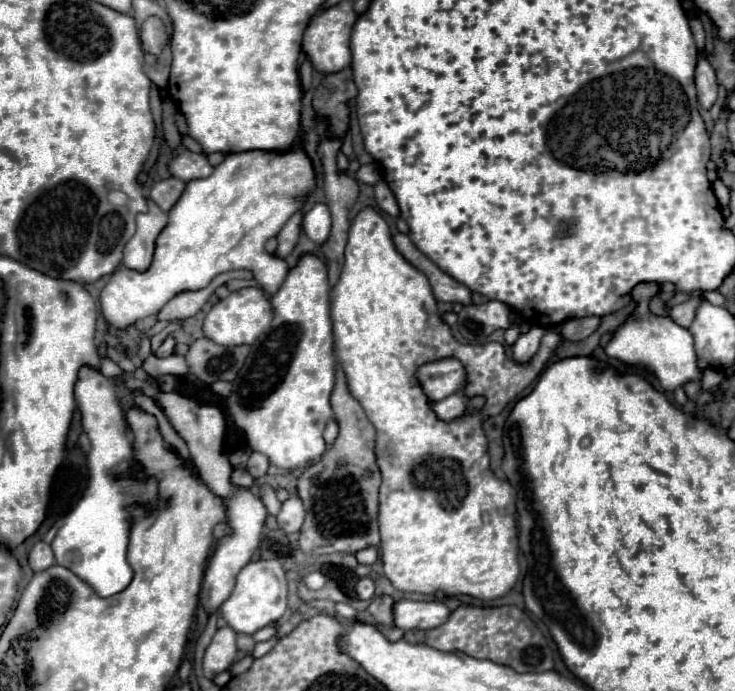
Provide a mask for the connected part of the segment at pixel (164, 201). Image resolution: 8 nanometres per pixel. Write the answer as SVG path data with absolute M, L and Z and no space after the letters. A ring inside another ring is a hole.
M168 177L158 181L150 191L148 197L162 209L162 211L170 211L174 207L174 203L180 199L182 191L184 191L186 183L176 179L176 177Z

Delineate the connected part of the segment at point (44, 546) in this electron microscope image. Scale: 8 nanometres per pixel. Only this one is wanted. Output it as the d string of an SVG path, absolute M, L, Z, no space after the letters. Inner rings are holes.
M38 541L28 555L28 565L32 567L32 571L44 571L52 563L54 563L54 553L52 553L50 545L44 541Z

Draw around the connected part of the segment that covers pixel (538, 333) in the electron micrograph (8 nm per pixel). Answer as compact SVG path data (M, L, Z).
M532 327L528 333L520 335L512 347L512 359L516 363L528 363L536 355L542 335L544 335L542 327Z

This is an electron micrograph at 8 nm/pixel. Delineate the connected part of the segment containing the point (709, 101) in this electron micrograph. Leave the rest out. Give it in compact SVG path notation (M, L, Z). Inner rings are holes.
M706 55L698 57L698 65L696 65L696 89L698 89L698 101L702 105L702 109L710 109L718 97L718 83L716 83L716 75L714 69L710 67Z

